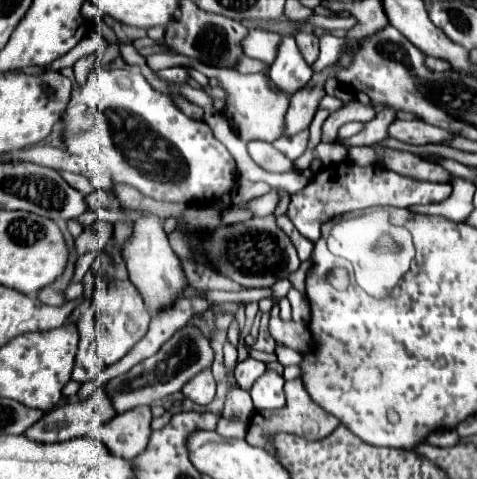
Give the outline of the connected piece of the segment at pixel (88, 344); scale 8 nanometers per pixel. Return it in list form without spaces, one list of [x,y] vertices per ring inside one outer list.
[[[88,310],[78,320],[80,330],[80,344],[76,354],[76,366],[72,372],[72,380],[84,384],[90,380],[98,380],[100,372],[106,364],[96,356],[96,340],[94,340],[94,314]]]

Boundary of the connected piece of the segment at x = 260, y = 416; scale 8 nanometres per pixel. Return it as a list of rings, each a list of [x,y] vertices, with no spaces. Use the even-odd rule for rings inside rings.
[[[300,380],[286,382],[284,392],[286,392],[286,406],[284,406],[284,408],[280,408],[280,410],[276,410],[276,412],[260,412],[260,410],[256,410],[256,414],[254,414],[252,420],[250,420],[248,434],[246,434],[246,442],[248,442],[248,444],[266,448],[270,454],[274,454],[274,452],[272,452],[272,446],[268,444],[270,434],[288,432],[288,434],[302,436],[302,438],[306,438],[306,440],[322,440],[324,436],[328,436],[328,434],[340,424],[340,420],[336,420],[334,416],[330,416],[326,410],[322,410],[320,406],[316,406],[316,404],[308,398],[308,392],[304,390],[304,386],[302,386]]]

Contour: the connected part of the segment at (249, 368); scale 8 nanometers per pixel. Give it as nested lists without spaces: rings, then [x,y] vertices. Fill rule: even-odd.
[[[248,356],[246,360],[242,360],[242,362],[236,364],[234,376],[236,376],[238,384],[240,384],[244,390],[250,390],[250,386],[254,384],[254,380],[256,380],[258,376],[262,376],[264,370],[266,370],[266,364],[264,364],[264,362],[254,360],[254,358]]]

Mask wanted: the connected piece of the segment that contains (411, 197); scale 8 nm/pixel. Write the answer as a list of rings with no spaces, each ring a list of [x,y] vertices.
[[[340,164],[328,166],[320,170],[312,182],[308,182],[306,188],[296,192],[290,198],[286,216],[292,220],[296,230],[306,236],[308,240],[316,242],[320,238],[320,226],[344,212],[362,210],[370,206],[396,206],[396,208],[408,208],[416,204],[434,204],[442,202],[452,194],[450,184],[438,184],[438,182],[424,182],[424,180],[410,180],[406,176],[400,176],[392,170],[386,170],[384,166],[358,166],[358,164],[346,164],[344,174],[340,174]]]

